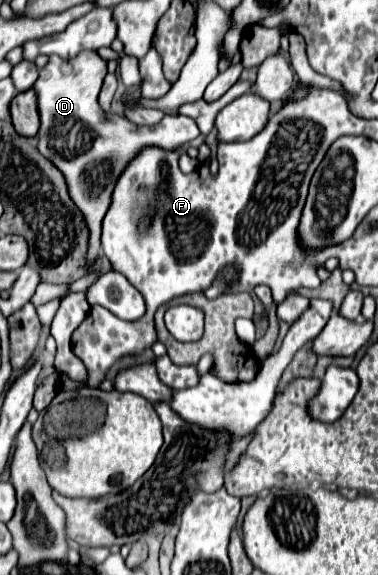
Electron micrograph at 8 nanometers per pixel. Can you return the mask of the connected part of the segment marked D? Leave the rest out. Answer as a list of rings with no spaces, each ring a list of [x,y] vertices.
[[[82,50],[74,58],[50,56],[50,62],[40,70],[40,78],[34,84],[42,120],[38,150],[50,158],[62,174],[66,174],[70,196],[86,214],[86,222],[90,226],[90,264],[100,254],[100,224],[108,210],[110,192],[114,190],[122,166],[126,166],[126,162],[142,146],[162,146],[172,150],[200,134],[196,122],[188,116],[164,116],[158,126],[142,128],[134,126],[130,120],[104,114],[98,106],[98,92],[106,74],[106,60],[102,60],[94,50]]]

